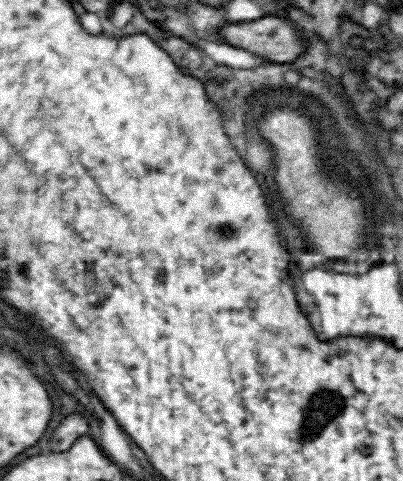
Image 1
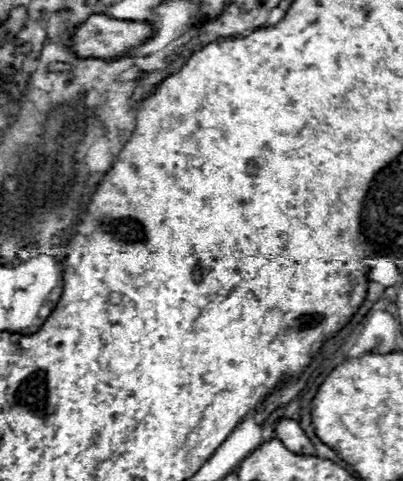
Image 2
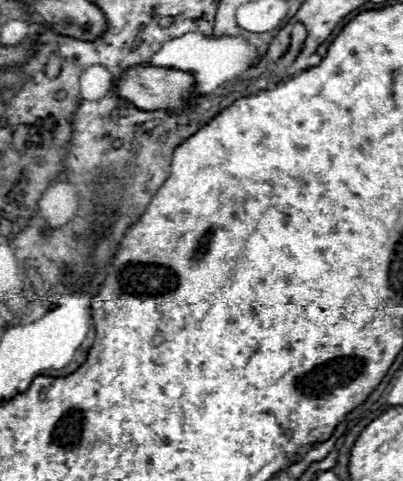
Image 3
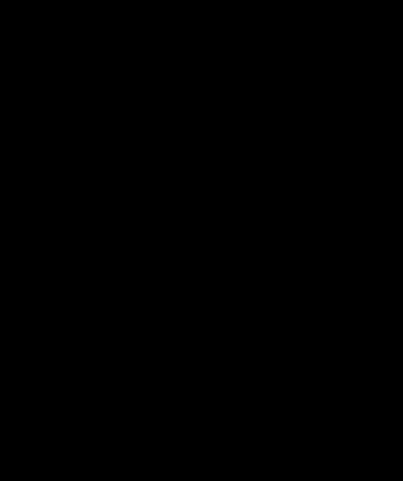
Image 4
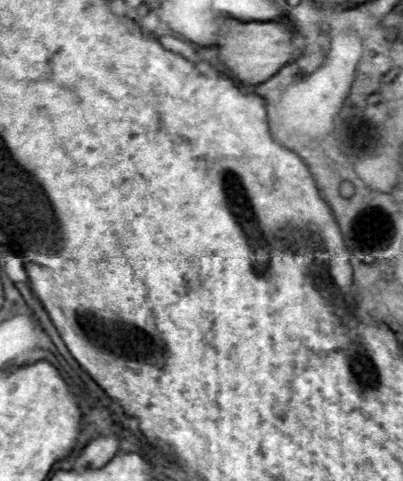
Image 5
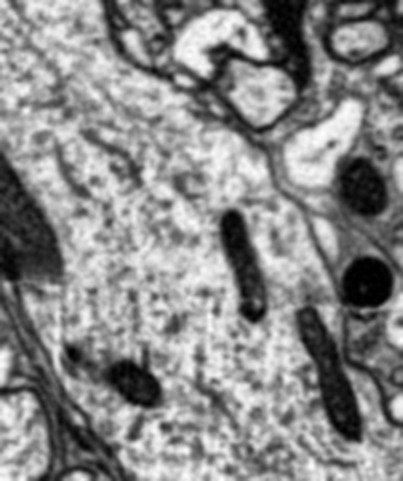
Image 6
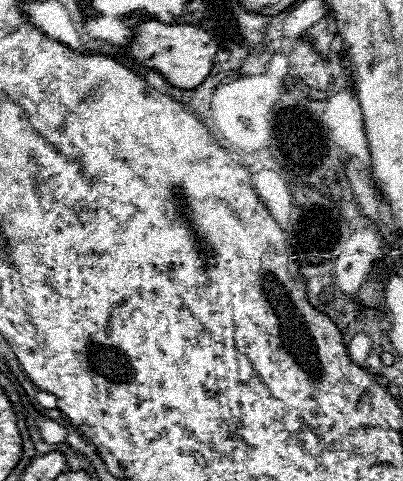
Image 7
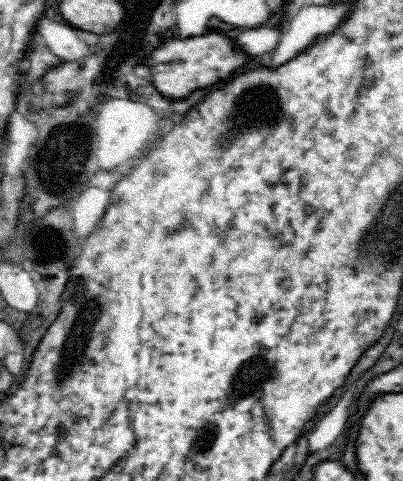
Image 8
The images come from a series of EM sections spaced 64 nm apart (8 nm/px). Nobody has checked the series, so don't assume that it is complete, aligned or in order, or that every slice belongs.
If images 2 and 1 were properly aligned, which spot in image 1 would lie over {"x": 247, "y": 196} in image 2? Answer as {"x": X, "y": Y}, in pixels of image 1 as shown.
{"x": 113, "y": 198}

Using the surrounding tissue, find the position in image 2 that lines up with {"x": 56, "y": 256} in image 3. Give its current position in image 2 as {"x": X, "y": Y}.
{"x": 21, "y": 209}

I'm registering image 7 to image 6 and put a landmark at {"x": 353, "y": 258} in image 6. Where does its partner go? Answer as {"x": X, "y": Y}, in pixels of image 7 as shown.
{"x": 300, "y": 206}

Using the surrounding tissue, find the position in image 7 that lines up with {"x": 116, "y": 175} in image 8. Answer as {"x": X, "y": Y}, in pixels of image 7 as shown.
{"x": 245, "y": 160}

